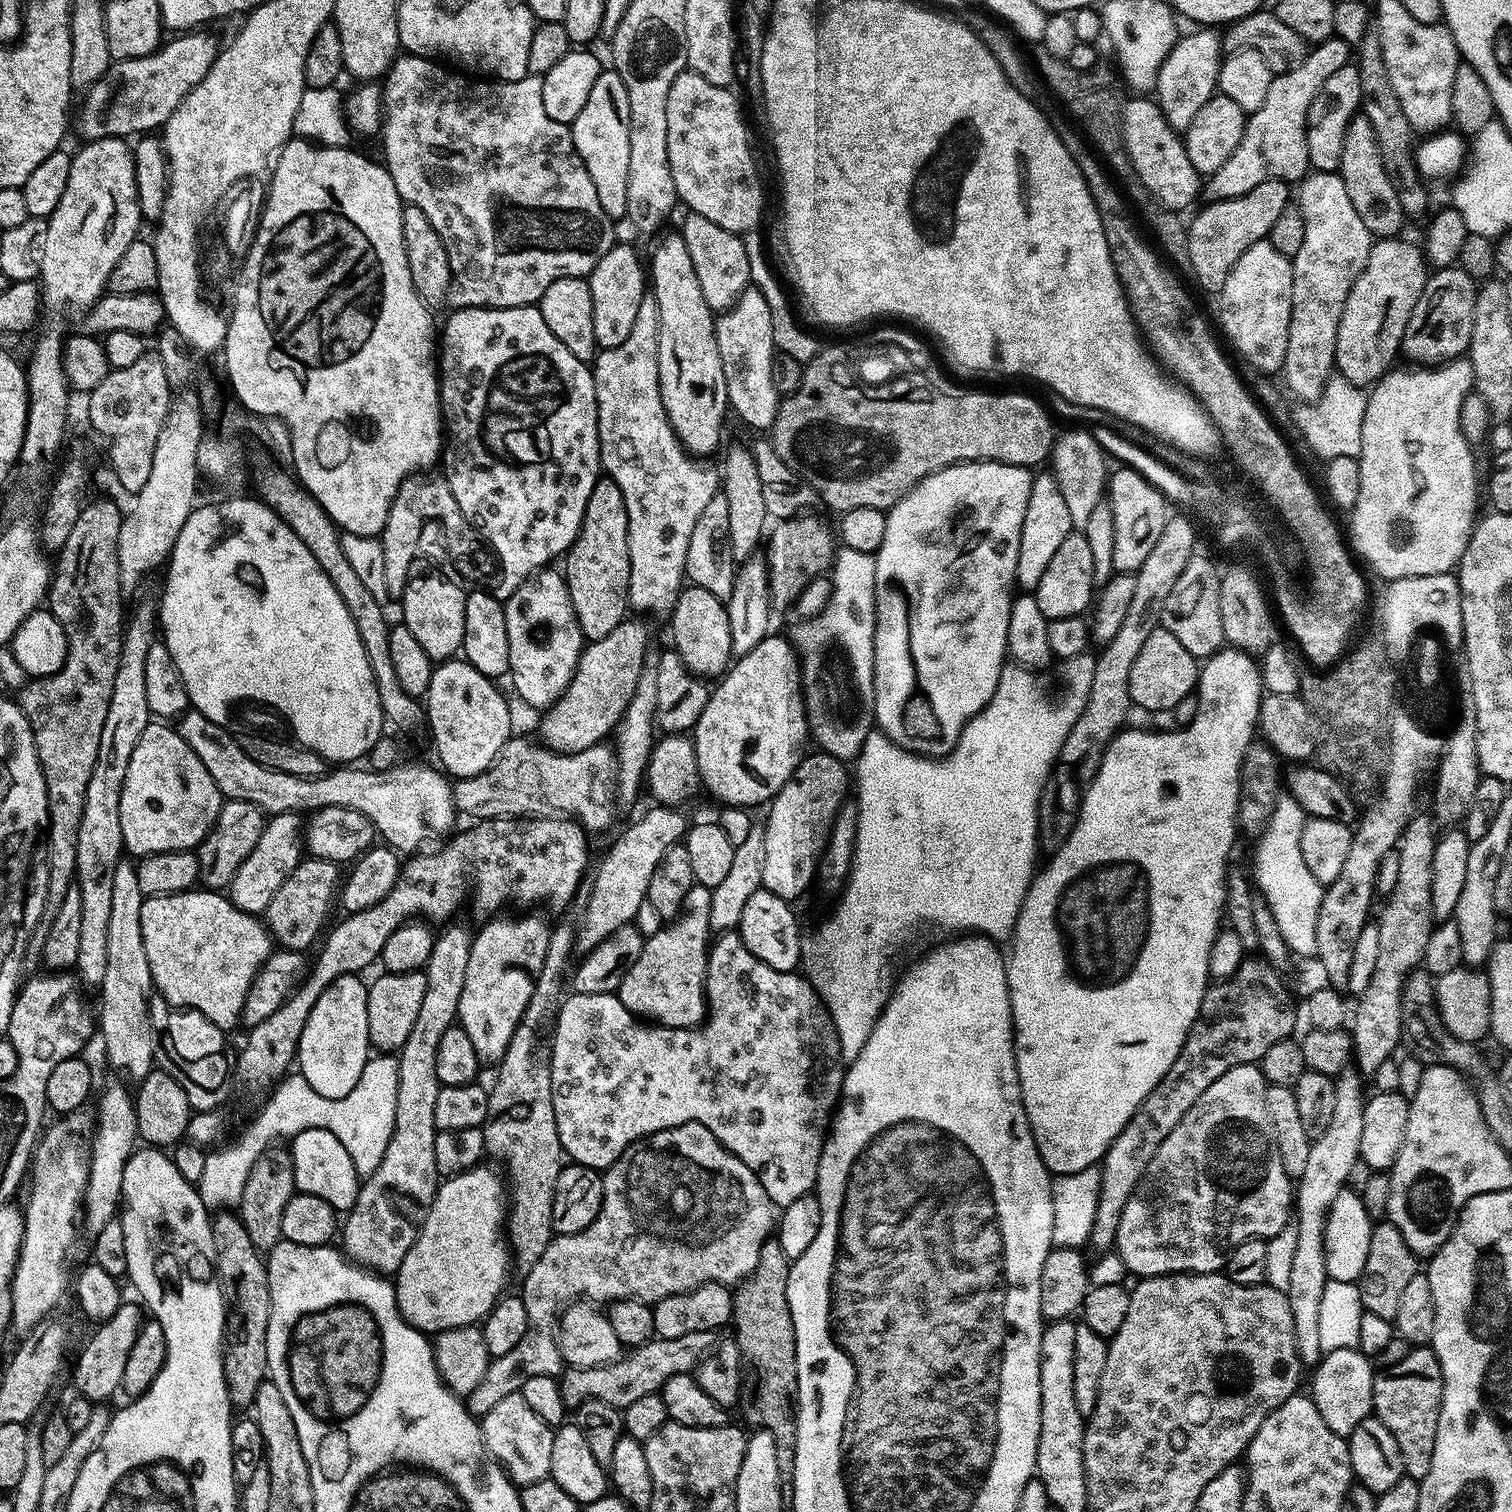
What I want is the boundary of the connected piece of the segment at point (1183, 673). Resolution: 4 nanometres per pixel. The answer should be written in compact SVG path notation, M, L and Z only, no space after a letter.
M1157 626L1150 638L1146 638L1138 658L1134 658L1134 666L1130 666L1130 698L1133 705L1148 712L1171 713L1182 698L1197 691L1200 669L1197 657L1192 656L1190 650L1186 650L1186 646L1170 634L1170 630Z

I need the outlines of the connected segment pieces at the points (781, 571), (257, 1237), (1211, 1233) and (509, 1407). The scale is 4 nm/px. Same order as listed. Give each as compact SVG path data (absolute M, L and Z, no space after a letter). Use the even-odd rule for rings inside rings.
M801 514L790 520L779 521L766 540L768 584L773 605L788 604L815 576L829 571L834 560L834 536L827 532L812 514ZM773 531L773 532L772 532ZM772 536L772 537L771 537Z
M269 1146L254 1162L250 1170L250 1178L246 1178L246 1186L242 1186L242 1198L238 1205L240 1221L246 1226L246 1234L250 1234L250 1242L261 1250L270 1250L282 1238L282 1210L286 1210L286 1202L296 1195L294 1182L294 1166L292 1154L287 1147Z
M1255 1063L1234 1066L1166 1134L1118 1220L1114 1250L1136 1278L1175 1276L1177 1272L1220 1272L1228 1253L1247 1240L1271 1238L1290 1224L1294 1184L1282 1170L1282 1158L1268 1117L1268 1086Z
M520 1392L506 1394L480 1420L480 1432L484 1436L487 1455L508 1473L508 1479L517 1486L533 1484L539 1480L549 1479L550 1450L554 1450L553 1429L526 1403Z

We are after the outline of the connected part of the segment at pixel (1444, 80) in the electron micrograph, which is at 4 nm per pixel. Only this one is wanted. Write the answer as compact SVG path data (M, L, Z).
M1402 2L1392 8L1392 28L1384 32L1384 41L1381 42L1382 56L1385 59L1386 70L1389 72L1390 86L1394 94L1401 102L1402 111L1409 119L1413 133L1428 132L1424 134L1436 134L1447 129L1452 124L1452 91L1454 90L1454 70L1461 63L1462 57L1456 51L1456 43L1452 37L1452 31L1443 23L1427 24L1418 22L1406 11Z

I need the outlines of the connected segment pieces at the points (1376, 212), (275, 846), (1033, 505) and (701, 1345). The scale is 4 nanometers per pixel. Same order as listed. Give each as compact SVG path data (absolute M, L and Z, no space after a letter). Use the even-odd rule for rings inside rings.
M1357 114L1348 123L1346 130L1346 142L1342 142L1342 162L1339 169L1342 182L1346 186L1346 194L1350 194L1350 202L1354 205L1354 210L1358 210L1358 218L1362 218L1362 223L1366 225L1366 230L1372 232L1376 238L1396 238L1401 235L1400 232L1406 224L1406 217L1402 210L1402 205L1398 200L1398 194L1395 193L1394 186L1387 176L1386 168L1382 164L1382 154L1379 153L1378 135L1374 132L1370 120L1363 114Z
M278 812L265 823L262 838L258 838L258 846L254 846L254 850L248 855L246 862L242 862L242 866L236 871L236 876L230 885L230 899L237 908L253 914L263 914L268 909L270 898L274 898L278 886L282 886L282 882L286 882L288 875L301 862L302 820L301 824L300 820L301 817L297 813Z
M1052 474L1037 475L1032 482L1030 502L1026 502L1026 518L1022 518L1022 538L1018 542L1016 583L1025 593L1035 593L1038 582L1042 582L1042 573L1046 571L1046 566L1050 566L1058 546L1066 542L1073 530L1059 482Z
M695 1332L682 1334L682 1338L661 1340L653 1338L646 1344L633 1347L629 1354L621 1355L620 1359L610 1364L599 1364L596 1368L569 1367L559 1377L564 1407L575 1410L579 1404L587 1400L601 1400L623 1410L630 1402L642 1398L651 1392L659 1393L660 1388L674 1375L691 1373L696 1365L713 1351L713 1333Z

